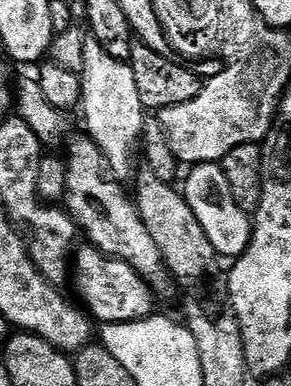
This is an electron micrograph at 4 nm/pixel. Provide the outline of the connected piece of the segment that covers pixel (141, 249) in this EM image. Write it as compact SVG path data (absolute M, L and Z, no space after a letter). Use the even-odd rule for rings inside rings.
M89 136L78 137L64 152L66 163L66 195L64 208L74 224L87 237L89 244L107 257L128 263L150 284L155 294L162 295L172 289L170 272L162 262L160 247L148 235L148 227L138 214L133 200L121 189L117 180L108 179L105 155ZM106 179L108 181L106 181Z

